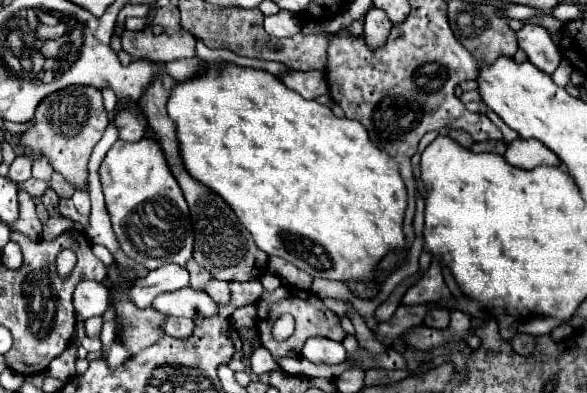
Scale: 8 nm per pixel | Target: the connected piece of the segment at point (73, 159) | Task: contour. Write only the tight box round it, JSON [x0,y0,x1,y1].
[19,85,109,189]

